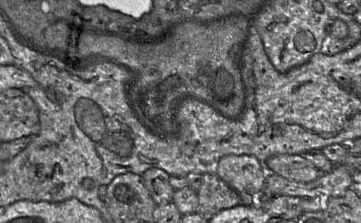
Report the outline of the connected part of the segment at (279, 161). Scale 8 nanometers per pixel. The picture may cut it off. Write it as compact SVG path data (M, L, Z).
M279 154L268 158L264 162L265 170L279 174L289 180L311 182L316 180L321 172L302 155Z

